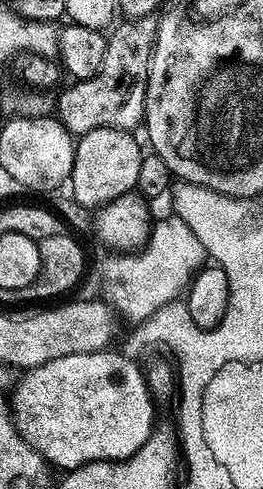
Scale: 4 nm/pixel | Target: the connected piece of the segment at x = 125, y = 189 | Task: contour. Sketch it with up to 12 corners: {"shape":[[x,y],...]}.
{"shape":[[131,132],[78,137],[69,189],[97,210],[136,187],[145,152]]}

